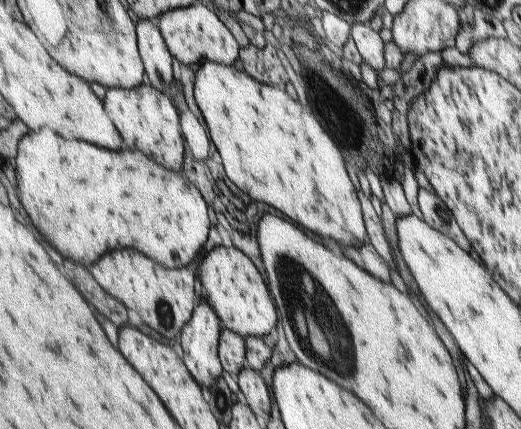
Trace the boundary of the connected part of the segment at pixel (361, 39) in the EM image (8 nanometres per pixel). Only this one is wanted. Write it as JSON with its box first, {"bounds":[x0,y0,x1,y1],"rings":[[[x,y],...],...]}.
{"bounds":[351,23,385,72],"rings":[[[354,23],[351,35],[363,58],[376,72],[385,68],[385,44],[380,35],[367,23]]]}

